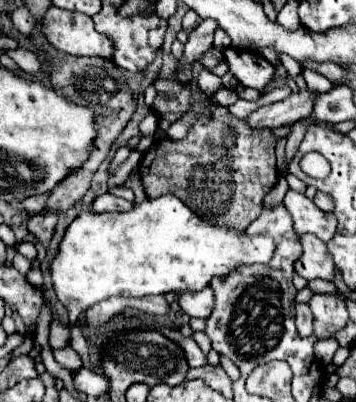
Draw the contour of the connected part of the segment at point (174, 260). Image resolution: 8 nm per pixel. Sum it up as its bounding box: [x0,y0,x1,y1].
[50,195,274,323]

